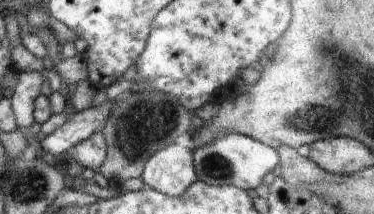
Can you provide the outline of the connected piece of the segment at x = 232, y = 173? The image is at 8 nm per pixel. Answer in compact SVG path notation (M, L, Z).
M235 133L218 137L210 145L193 150L192 155L199 181L210 185L233 185L246 191L256 189L262 183L265 174L273 171L279 162L273 146Z

